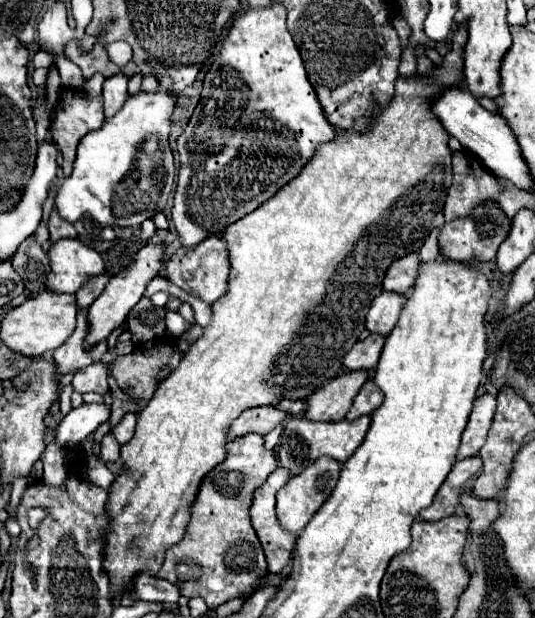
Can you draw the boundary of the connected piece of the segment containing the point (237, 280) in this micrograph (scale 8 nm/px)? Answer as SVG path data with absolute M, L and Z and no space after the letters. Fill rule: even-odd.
M459 27L457 35L453 37L451 51L443 57L441 65L435 65L435 69L429 75L423 75L423 77L413 75L409 79L397 77L395 95L393 95L393 101L389 101L389 109L381 109L381 113L377 113L377 117L373 119L373 125L369 125L369 129L365 133L357 133L357 129L347 129L347 131L339 129L337 137L333 141L321 145L321 149L317 149L317 153L315 153L315 157L305 163L305 169L301 169L301 173L293 181L289 181L281 191L277 191L259 209L245 215L241 221L229 225L227 231L223 233L223 239L225 239L227 249L229 249L229 261L231 261L229 289L217 303L211 305L211 323L207 327L203 327L203 335L183 353L177 369L173 369L169 379L159 383L151 401L139 411L137 429L135 429L133 439L121 447L123 469L113 479L113 483L109 487L109 499L107 499L107 509L105 509L107 517L109 517L109 525L107 525L107 533L105 533L105 571L109 573L109 585L113 585L113 599L121 599L123 593L133 591L133 577L137 577L137 573L157 575L157 571L163 565L165 549L181 541L181 537L185 535L185 529L189 525L191 507L193 507L193 501L197 499L197 489L199 489L203 477L227 457L225 445L229 443L227 441L229 439L229 435L227 435L229 425L249 407L277 405L283 399L305 399L311 393L315 393L323 383L337 377L339 367L343 365L345 353L357 343L361 331L365 329L365 315L369 311L369 305L383 291L381 281L385 277L387 267L395 259L409 255L413 251L419 251L423 241L427 239L427 235L435 227L441 227L445 223L443 205L445 205L445 197L447 197L447 189L449 189L449 181L451 181L451 155L453 155L453 151L449 149L449 133L445 131L441 121L433 115L431 103L435 97L441 95L441 91L445 91L449 87L463 85L465 77L463 77L461 53L463 53L463 45L465 45L467 37L469 35L465 33L465 27ZM281 357L285 357L285 377L271 377L271 373L279 365Z

